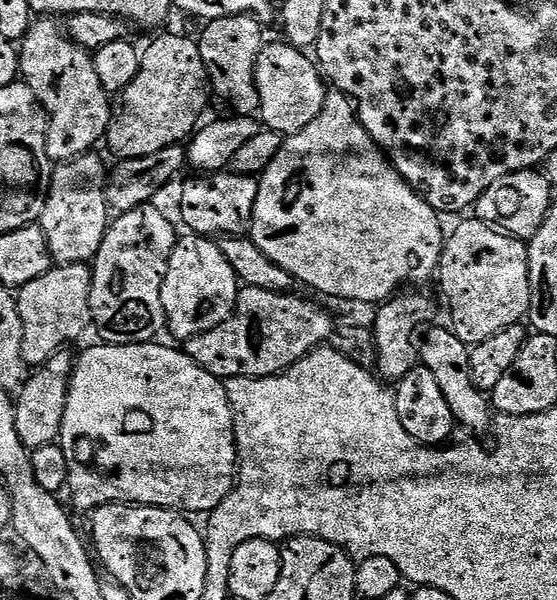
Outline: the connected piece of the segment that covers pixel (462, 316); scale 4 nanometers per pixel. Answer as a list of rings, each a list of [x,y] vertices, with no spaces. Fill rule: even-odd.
[[[470,218],[448,233],[445,248],[441,251],[439,281],[441,292],[453,311],[452,330],[455,335],[470,346],[481,344],[487,338],[507,330],[513,324],[522,323],[528,317],[531,302],[531,282],[529,281],[529,249],[526,241],[498,230],[492,224]]]

